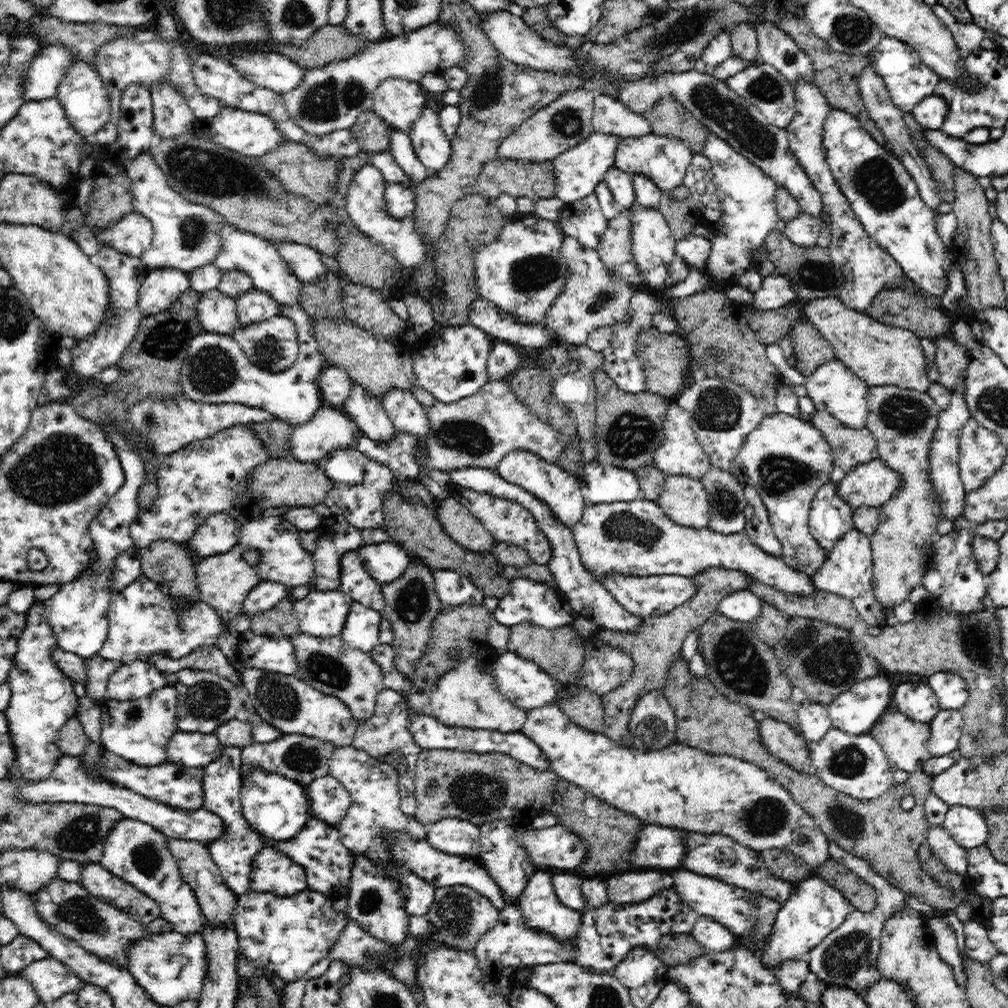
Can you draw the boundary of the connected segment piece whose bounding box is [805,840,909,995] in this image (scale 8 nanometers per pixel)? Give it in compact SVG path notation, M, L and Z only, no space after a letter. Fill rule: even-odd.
M828 840L830 857L845 864L860 879L866 881L876 893L877 904L875 910L850 912L842 925L834 929L818 946L814 947L805 957L809 964L810 973L814 973L826 987L844 987L854 991L856 995L863 995L867 989L877 984L883 977L876 967L876 960L881 950L881 936L884 924L902 910L909 909L902 890L889 884L872 866L862 858L851 855Z

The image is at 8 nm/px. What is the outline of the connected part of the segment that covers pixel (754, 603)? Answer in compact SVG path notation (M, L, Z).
M747 588L737 590L736 593L730 593L724 596L718 602L718 612L732 620L752 623L762 607L760 607L761 599Z

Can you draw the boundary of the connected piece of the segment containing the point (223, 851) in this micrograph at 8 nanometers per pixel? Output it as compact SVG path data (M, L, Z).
M222 747L218 758L203 768L202 788L204 809L217 814L223 820L223 834L218 840L206 844L214 864L218 866L226 885L239 896L250 890L254 858L265 848L263 838L242 815L241 807L241 748Z

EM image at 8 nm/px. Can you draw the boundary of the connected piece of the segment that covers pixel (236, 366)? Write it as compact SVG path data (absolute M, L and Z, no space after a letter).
M279 304L279 314L290 318L297 328L299 356L294 365L282 372L264 371L252 365L246 353L230 334L202 332L190 342L188 358L183 361L180 384L188 399L200 404L242 404L252 408L266 409L274 419L288 423L293 428L306 425L320 408L325 406L318 380L328 368L328 361L318 349L314 337L312 318L299 306Z

